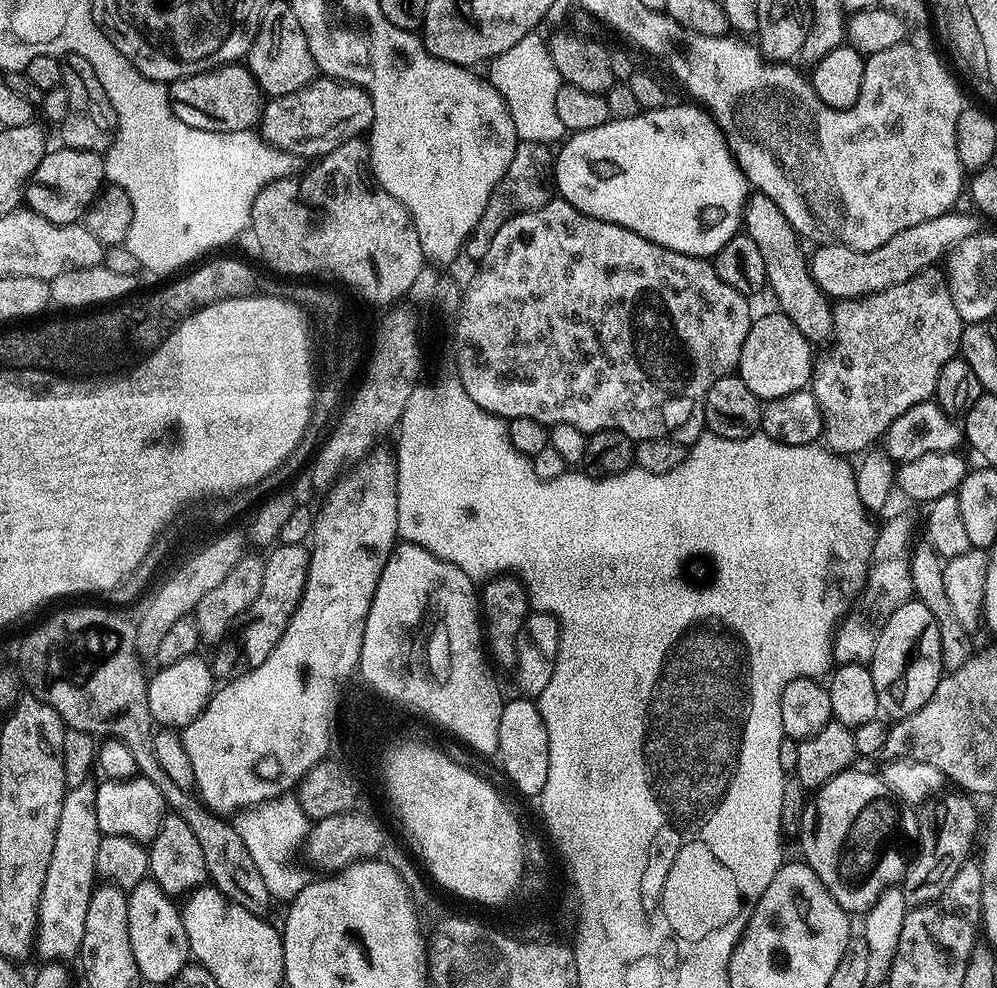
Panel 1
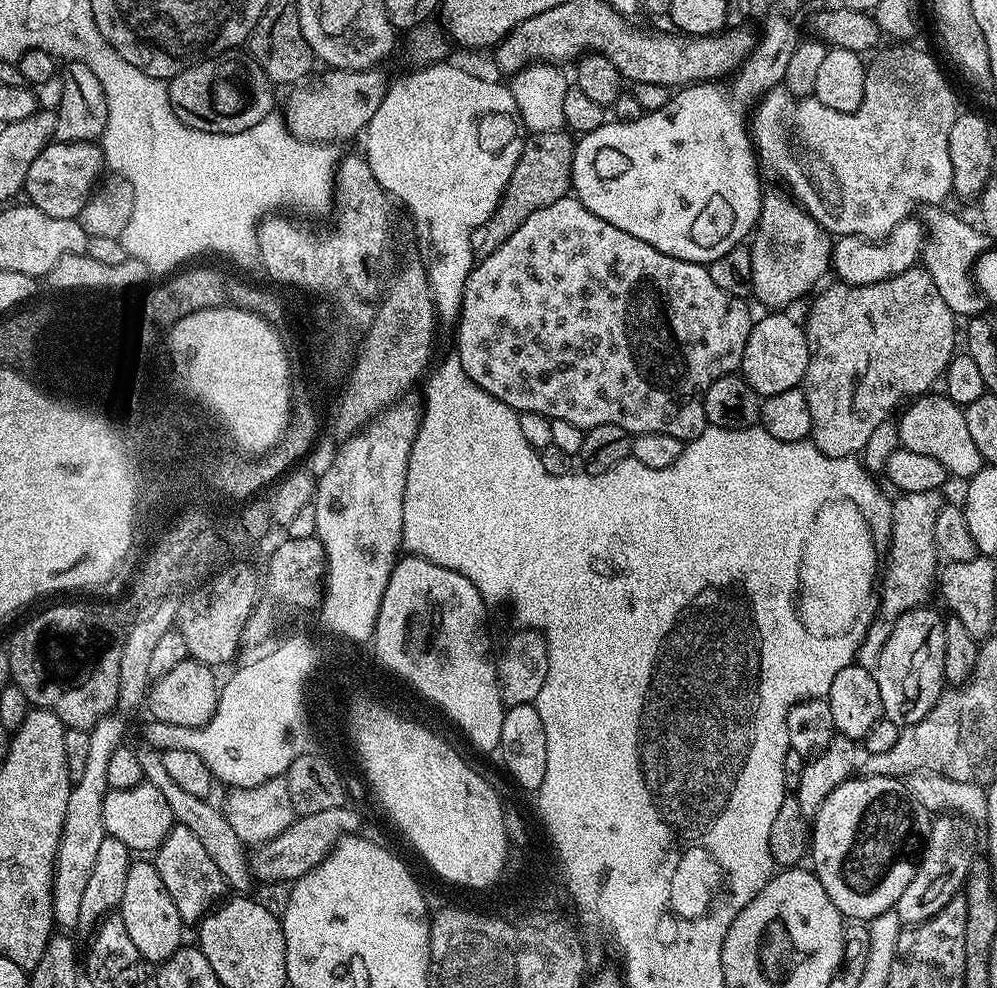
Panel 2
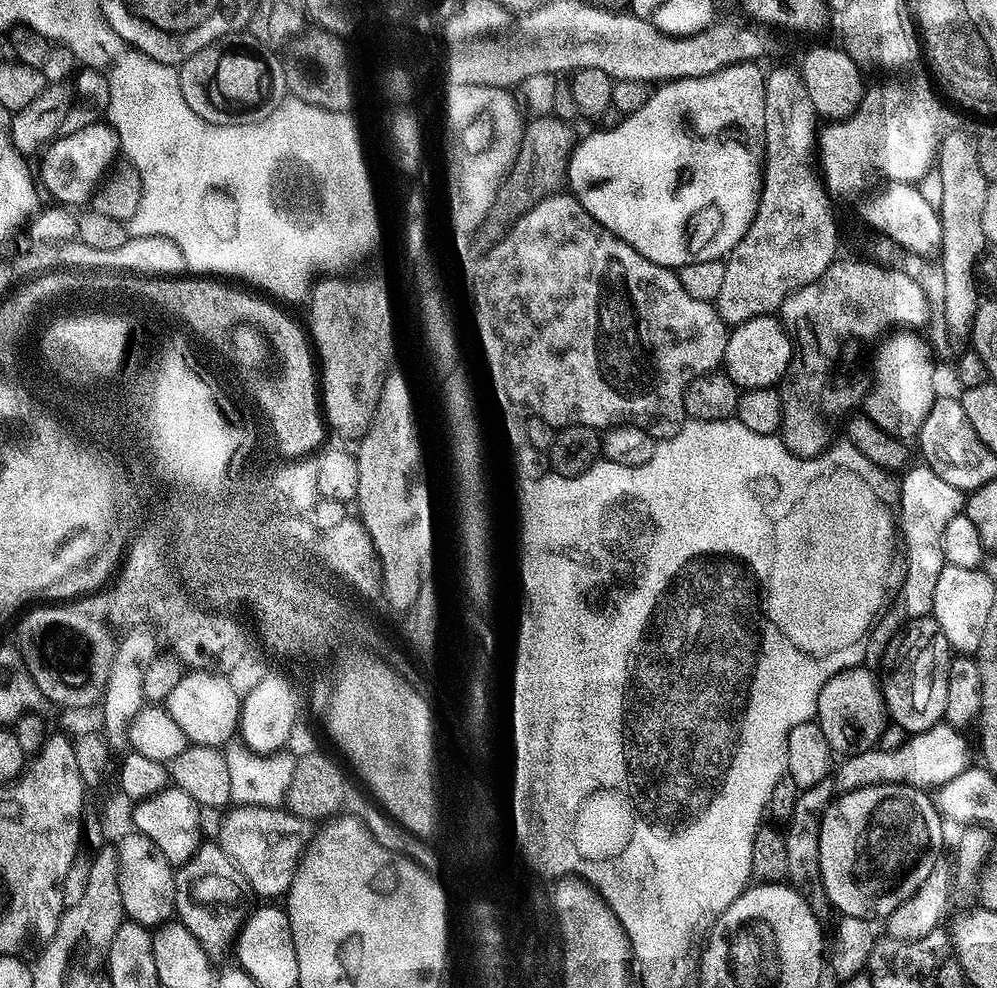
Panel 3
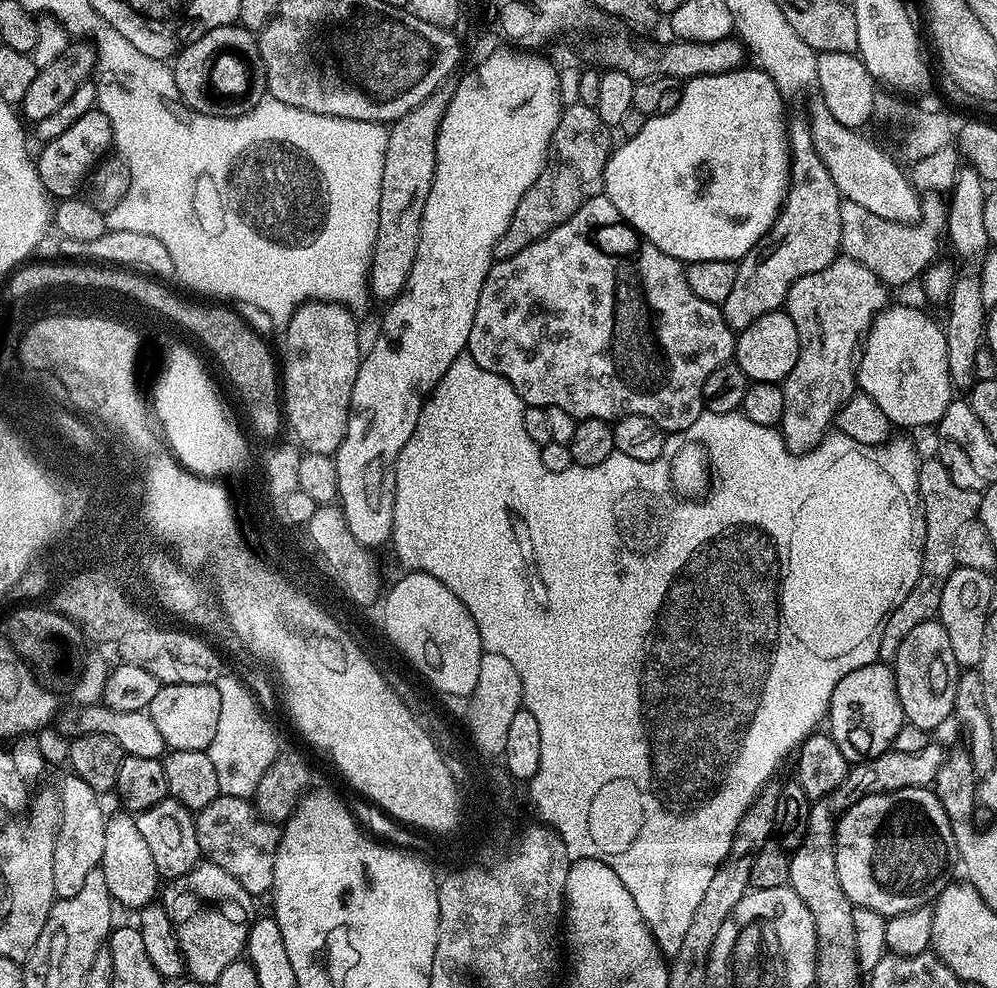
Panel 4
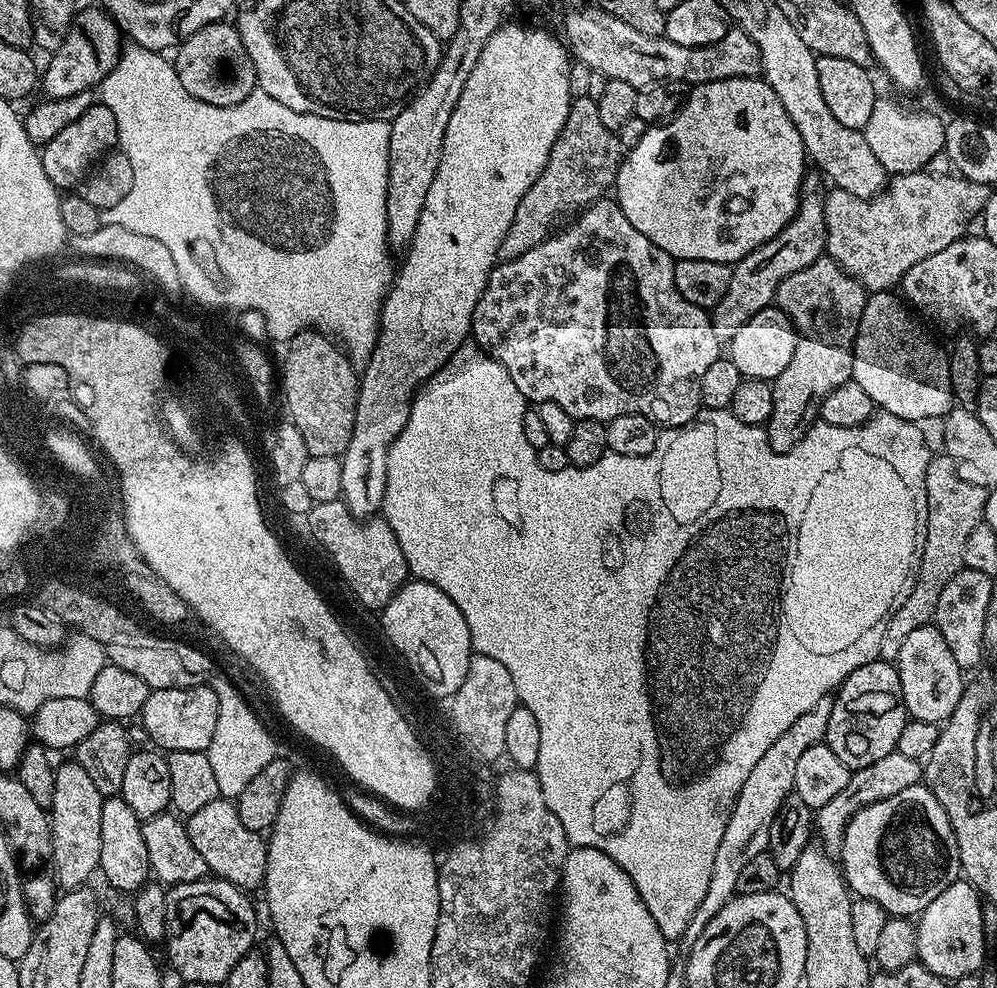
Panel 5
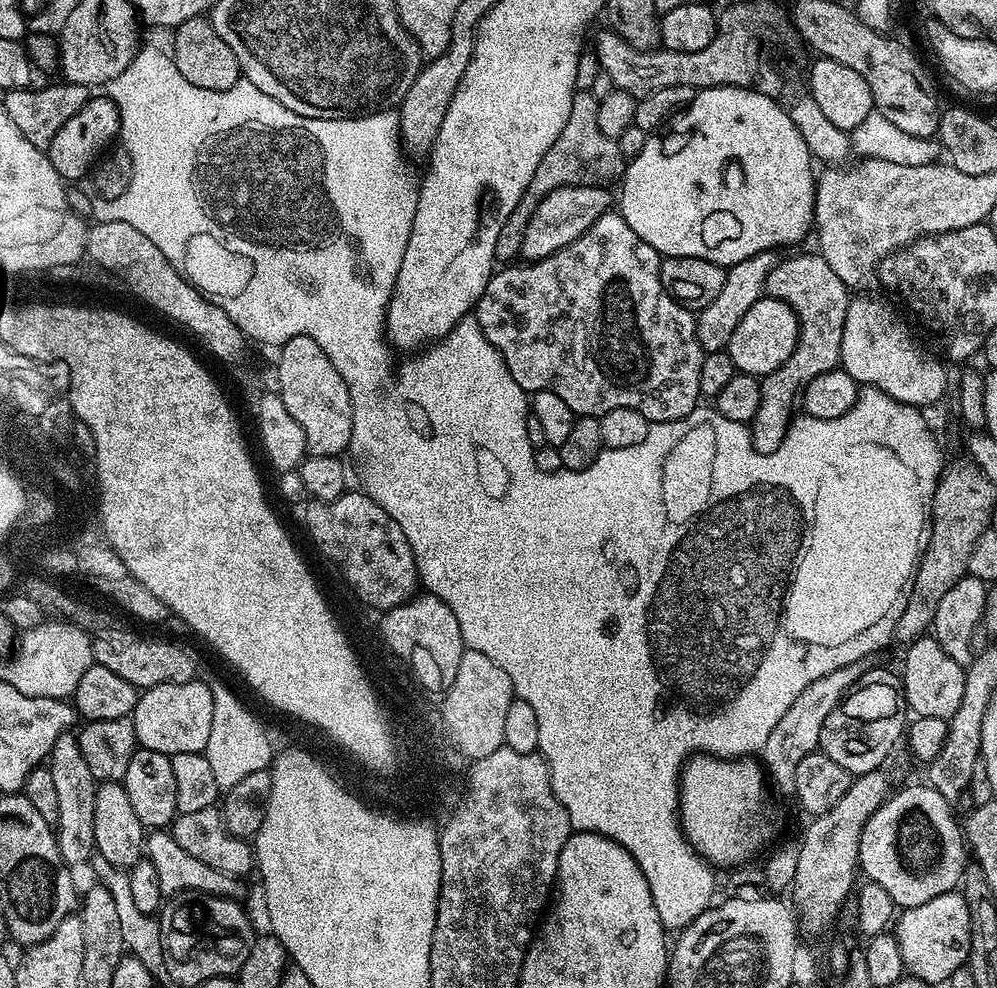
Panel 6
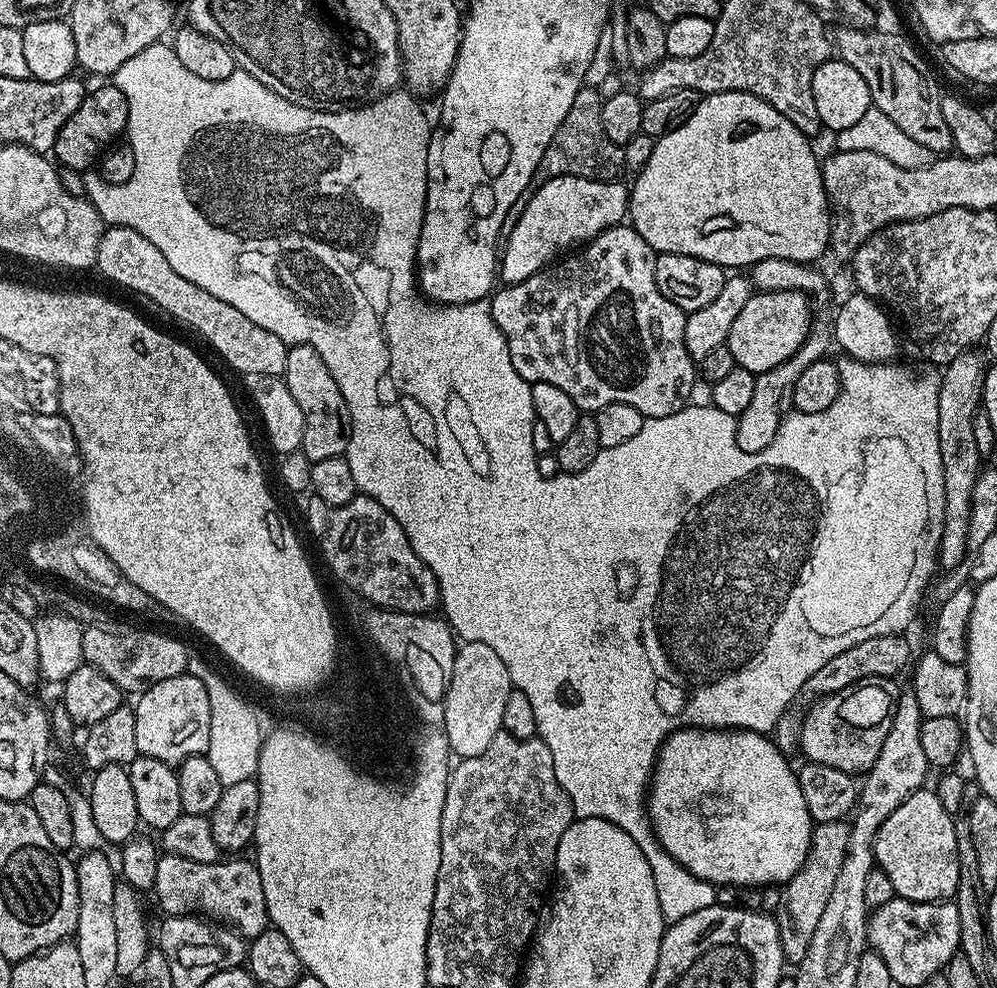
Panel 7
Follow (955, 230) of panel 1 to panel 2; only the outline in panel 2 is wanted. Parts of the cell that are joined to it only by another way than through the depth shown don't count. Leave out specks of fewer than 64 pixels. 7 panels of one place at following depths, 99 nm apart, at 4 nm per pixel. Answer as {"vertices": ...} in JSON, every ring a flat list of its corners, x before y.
{"vertices":[[909,218,894,226,885,240,867,241,862,236,837,237,832,247,831,269,841,283,850,285,872,285,890,276,904,273,921,259,926,239,926,229,919,219]]}

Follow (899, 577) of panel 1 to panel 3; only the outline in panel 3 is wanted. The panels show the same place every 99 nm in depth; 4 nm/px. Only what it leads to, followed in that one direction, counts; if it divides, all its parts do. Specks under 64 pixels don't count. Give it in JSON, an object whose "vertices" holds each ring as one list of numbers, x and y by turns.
{"vertices":[[917,464,903,475,904,481,898,484,898,536,902,541,904,581,900,583,898,599,891,609,892,616,885,615,868,635,864,645,864,656,867,659,876,660,880,655,883,657,908,621,932,615,934,585,938,583,938,574,942,574,945,566,942,533,950,518,963,513,966,503,965,493,950,486,950,482,938,478,938,474,934,474,934,470,930,470,927,464]]}

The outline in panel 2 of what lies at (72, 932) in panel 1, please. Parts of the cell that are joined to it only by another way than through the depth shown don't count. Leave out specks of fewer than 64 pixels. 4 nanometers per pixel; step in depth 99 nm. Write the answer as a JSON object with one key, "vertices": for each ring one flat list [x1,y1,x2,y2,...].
{"vertices":[[116,714,103,716,88,732,90,751,82,778,72,785,70,802,66,802,66,822,62,826,62,838,58,842,56,869,52,883,52,918,55,927,60,930,72,930,78,925,78,914,81,913,82,897,86,891,90,870,102,846,104,831,104,796,109,792,106,782,106,769,114,750,125,743,124,724]]}

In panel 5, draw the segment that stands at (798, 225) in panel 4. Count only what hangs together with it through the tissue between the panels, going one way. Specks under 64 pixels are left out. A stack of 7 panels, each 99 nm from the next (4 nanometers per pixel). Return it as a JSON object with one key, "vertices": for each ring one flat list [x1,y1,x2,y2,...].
{"vertices":[[805,191,800,198,800,205,792,215,792,221,772,240,758,246,749,256,736,261,730,286,726,294,722,294,722,302,711,309,714,334,722,342,727,342,754,318,762,309,769,307,776,299,778,286,790,274,810,266,814,261,825,255,827,242,826,214,824,213,823,195,816,192]]}

